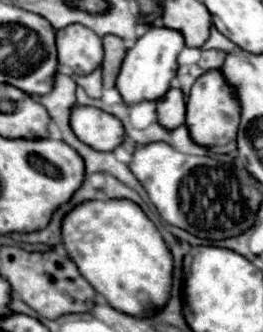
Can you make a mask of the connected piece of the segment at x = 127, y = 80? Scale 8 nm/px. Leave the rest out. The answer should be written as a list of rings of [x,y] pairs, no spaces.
[[[149,27],[149,31],[137,39],[137,43],[127,51],[117,77],[117,89],[125,105],[137,105],[141,101],[157,101],[167,93],[171,79],[177,73],[177,55],[185,47],[185,39],[179,31],[167,27]]]

